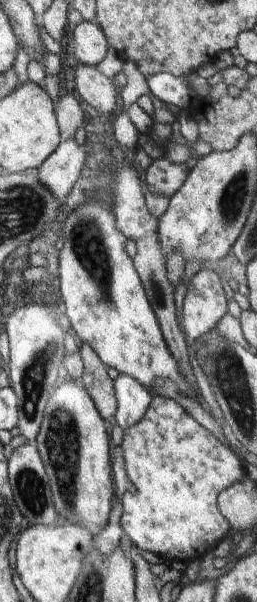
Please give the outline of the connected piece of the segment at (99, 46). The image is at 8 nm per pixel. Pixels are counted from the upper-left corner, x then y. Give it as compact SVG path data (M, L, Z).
M84 20L76 26L73 36L74 53L80 63L94 67L106 57L108 42L97 24Z

